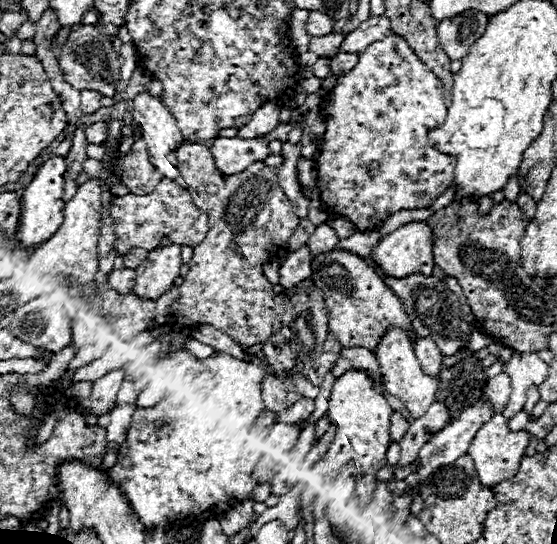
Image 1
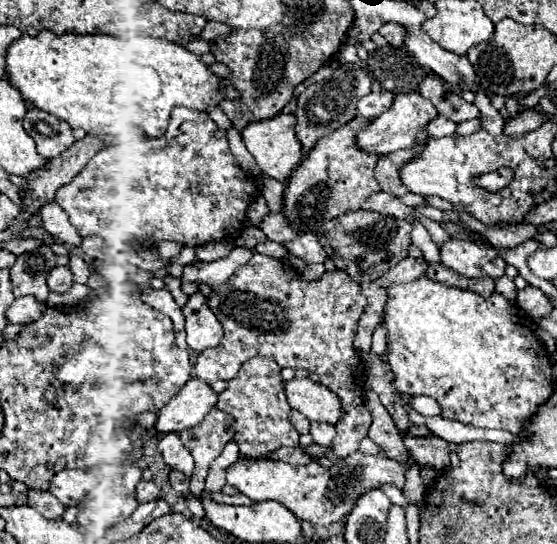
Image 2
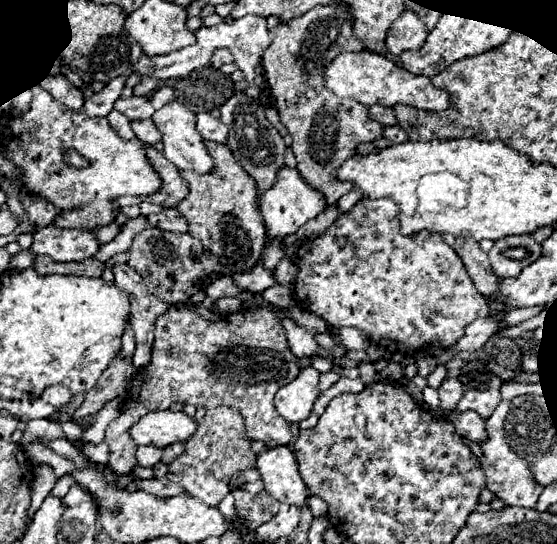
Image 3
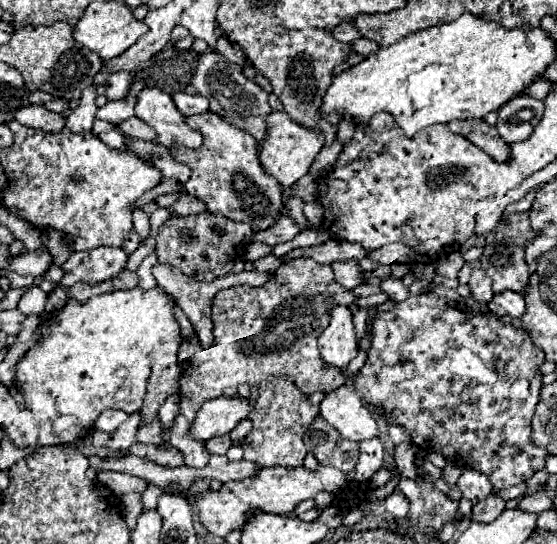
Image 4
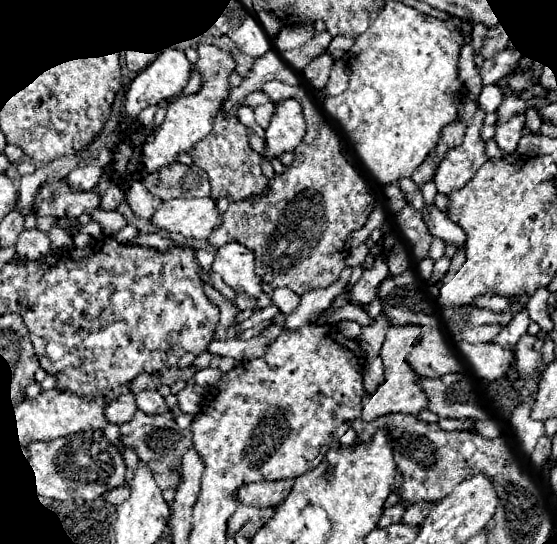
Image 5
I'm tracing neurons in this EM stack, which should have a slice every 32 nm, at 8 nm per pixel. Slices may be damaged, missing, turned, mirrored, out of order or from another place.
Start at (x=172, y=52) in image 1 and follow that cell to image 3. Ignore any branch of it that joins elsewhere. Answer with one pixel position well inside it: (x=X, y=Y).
(x=399, y=482)

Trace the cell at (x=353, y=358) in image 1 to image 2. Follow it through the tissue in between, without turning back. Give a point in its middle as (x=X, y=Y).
(x=388, y=173)

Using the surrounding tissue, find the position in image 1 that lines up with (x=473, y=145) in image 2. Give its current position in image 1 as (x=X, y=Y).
(x=374, y=451)

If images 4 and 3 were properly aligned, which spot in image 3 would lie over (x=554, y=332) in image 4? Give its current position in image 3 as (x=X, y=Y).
(x=500, y=464)

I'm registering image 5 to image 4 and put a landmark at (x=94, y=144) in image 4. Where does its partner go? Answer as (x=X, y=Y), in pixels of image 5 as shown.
(x=511, y=290)

